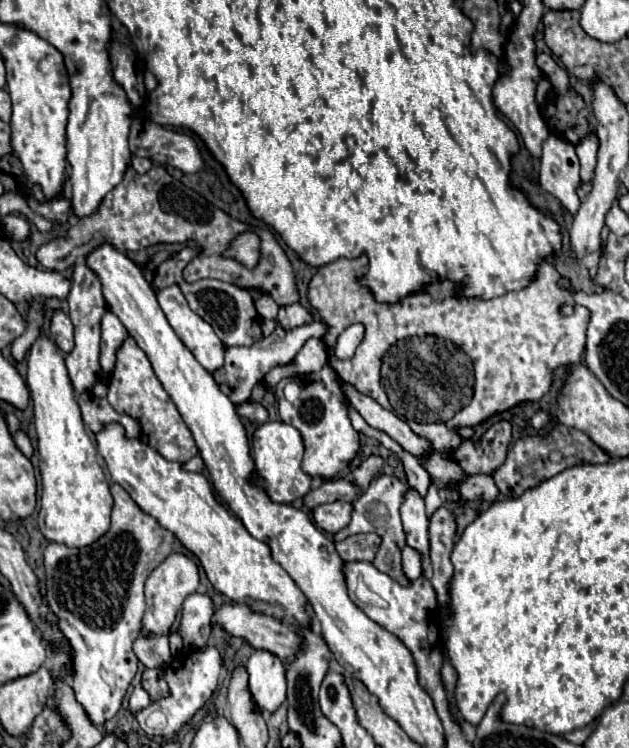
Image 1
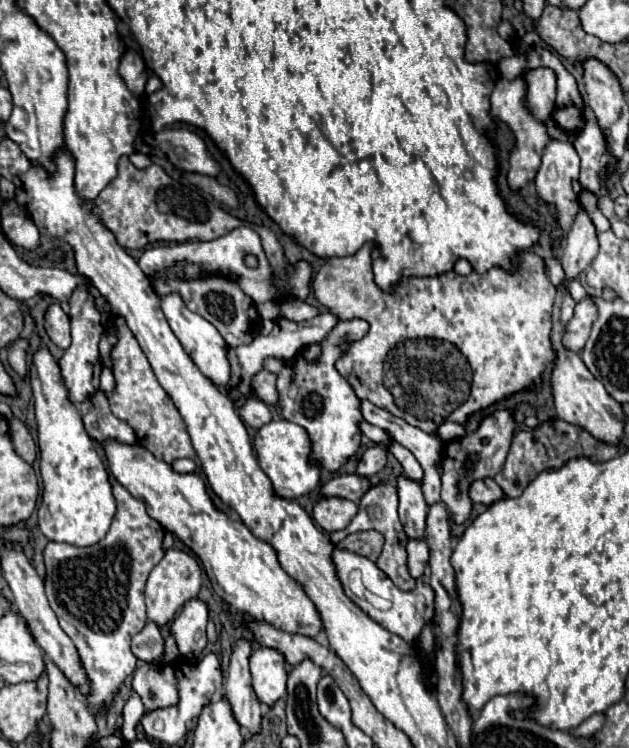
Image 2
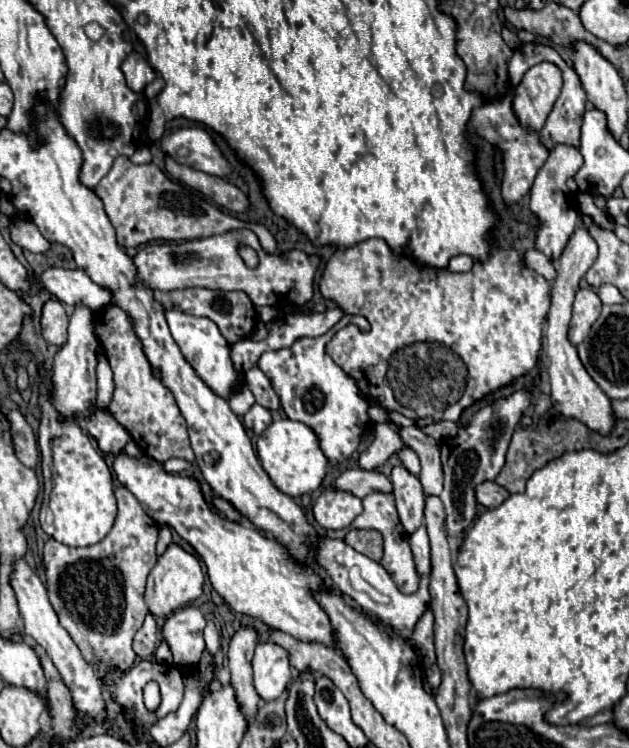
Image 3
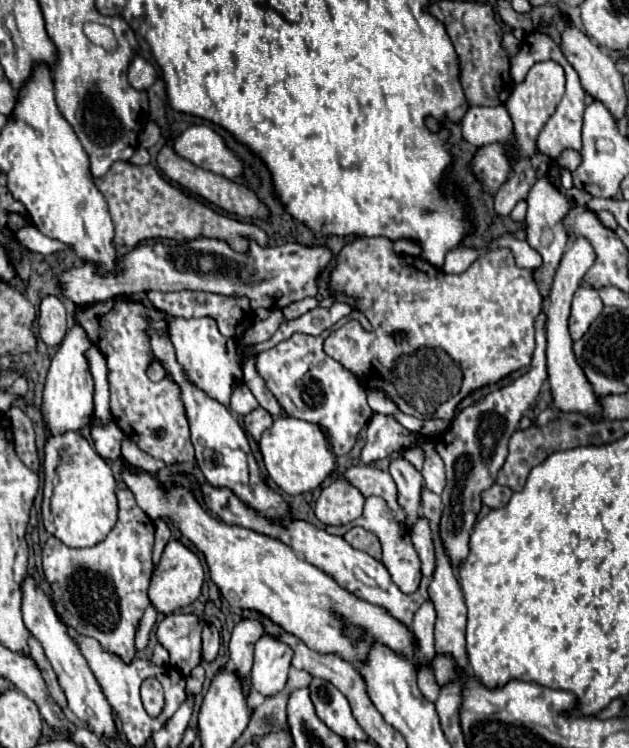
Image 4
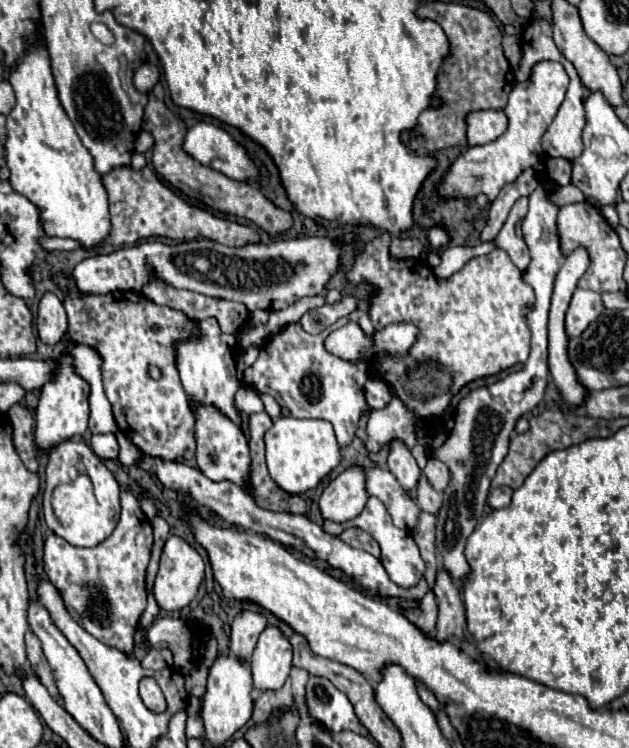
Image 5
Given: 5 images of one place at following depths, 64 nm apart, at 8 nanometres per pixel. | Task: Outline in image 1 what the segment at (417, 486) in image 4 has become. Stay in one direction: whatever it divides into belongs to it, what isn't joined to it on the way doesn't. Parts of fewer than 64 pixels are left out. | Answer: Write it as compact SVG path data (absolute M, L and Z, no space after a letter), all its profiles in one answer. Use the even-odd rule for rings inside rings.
M412 488L406 492L400 514L402 514L402 524L404 524L406 544L410 548L418 550L422 560L426 560L430 554L428 518L424 512L424 500L420 500L420 496L416 496L416 492L412 492Z

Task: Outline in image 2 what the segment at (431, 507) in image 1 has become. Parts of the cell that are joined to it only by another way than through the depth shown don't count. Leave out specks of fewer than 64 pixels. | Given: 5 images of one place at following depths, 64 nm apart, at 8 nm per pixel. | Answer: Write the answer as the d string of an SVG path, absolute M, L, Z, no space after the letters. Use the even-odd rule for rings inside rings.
M360 400L360 410L362 410L362 416L364 416L364 420L366 420L368 424L374 424L374 426L382 428L384 432L388 432L388 436L390 436L390 438L394 438L398 444L402 444L404 448L408 448L408 450L416 456L416 460L418 460L418 462L422 464L422 468L424 468L422 492L424 492L424 498L426 498L428 506L432 506L432 504L440 502L440 470L438 470L440 458L442 458L442 454L440 454L440 452L442 452L442 444L440 444L440 440L438 440L436 436L432 436L432 434L420 432L418 428L410 426L406 420L392 416L388 410L378 408L378 406L374 406L374 404L372 404L372 402L368 402L368 400Z

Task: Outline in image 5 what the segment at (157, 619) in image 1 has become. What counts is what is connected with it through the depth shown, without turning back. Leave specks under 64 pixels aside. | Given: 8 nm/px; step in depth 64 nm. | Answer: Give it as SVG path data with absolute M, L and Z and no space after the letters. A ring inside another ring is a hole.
M170 536L164 544L164 552L160 558L160 570L158 570L154 588L152 588L152 594L158 602L158 606L166 612L182 610L196 598L202 580L204 580L204 560L200 558L200 554L182 538Z

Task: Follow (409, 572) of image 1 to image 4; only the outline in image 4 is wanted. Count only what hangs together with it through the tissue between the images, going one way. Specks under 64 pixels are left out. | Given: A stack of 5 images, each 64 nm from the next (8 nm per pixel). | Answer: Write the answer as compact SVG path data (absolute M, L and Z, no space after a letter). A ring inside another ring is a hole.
M420 518L416 528L412 528L410 536L412 536L412 544L418 552L420 564L422 564L422 568L420 568L422 576L432 578L432 572L434 572L434 546L432 546L432 534L430 534L428 520Z

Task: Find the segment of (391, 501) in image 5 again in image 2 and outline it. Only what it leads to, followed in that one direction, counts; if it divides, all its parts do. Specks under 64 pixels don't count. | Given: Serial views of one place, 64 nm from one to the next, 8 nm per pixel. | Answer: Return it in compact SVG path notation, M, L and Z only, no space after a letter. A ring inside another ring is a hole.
M346 474L346 476L336 476L330 482L326 482L320 488L322 498L346 498L352 502L358 502L360 496L370 488L370 482L362 476L356 474Z

